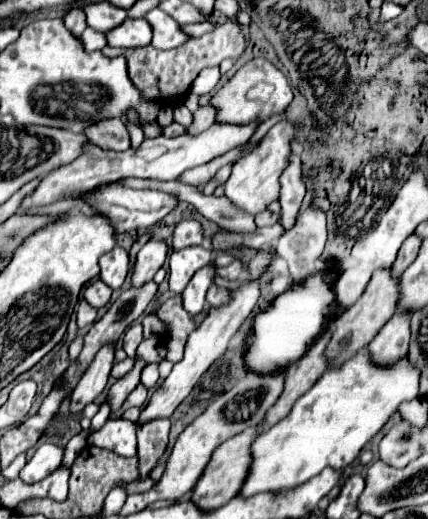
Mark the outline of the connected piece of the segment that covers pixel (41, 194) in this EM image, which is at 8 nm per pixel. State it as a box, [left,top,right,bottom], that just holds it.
[22,121,260,209]

